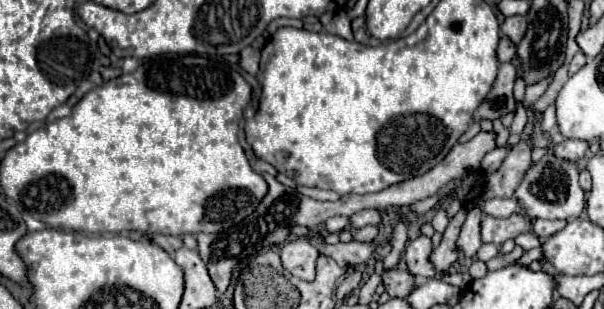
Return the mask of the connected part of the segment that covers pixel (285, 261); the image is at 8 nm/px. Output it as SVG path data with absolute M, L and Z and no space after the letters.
M302 237L296 241L288 241L282 249L280 249L280 259L282 259L282 267L286 267L286 271L290 271L292 275L312 281L316 277L316 259L318 259L318 247Z

